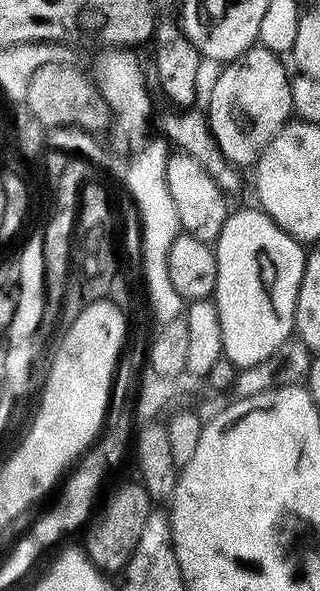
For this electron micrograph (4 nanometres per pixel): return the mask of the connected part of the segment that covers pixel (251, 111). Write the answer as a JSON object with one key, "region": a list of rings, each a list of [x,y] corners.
{"region":[[[255,45],[237,61],[223,66],[208,106],[208,130],[227,159],[257,160],[260,152],[291,122],[294,110],[291,76],[286,75],[282,62],[267,47]]]}

